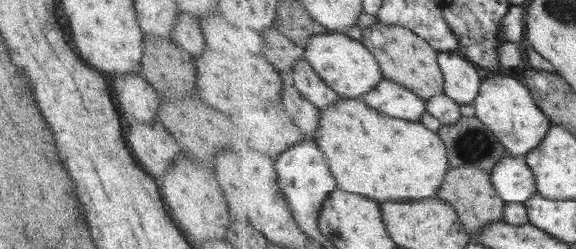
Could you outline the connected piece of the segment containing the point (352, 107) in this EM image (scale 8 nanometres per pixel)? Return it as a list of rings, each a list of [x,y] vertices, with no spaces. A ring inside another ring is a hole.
[[[341,97],[336,104],[320,109],[320,113],[322,116],[315,140],[329,161],[338,189],[362,194],[381,204],[436,197],[452,167],[448,161],[448,148],[440,134],[424,126],[421,121],[410,122],[382,114],[368,106],[362,98]]]

